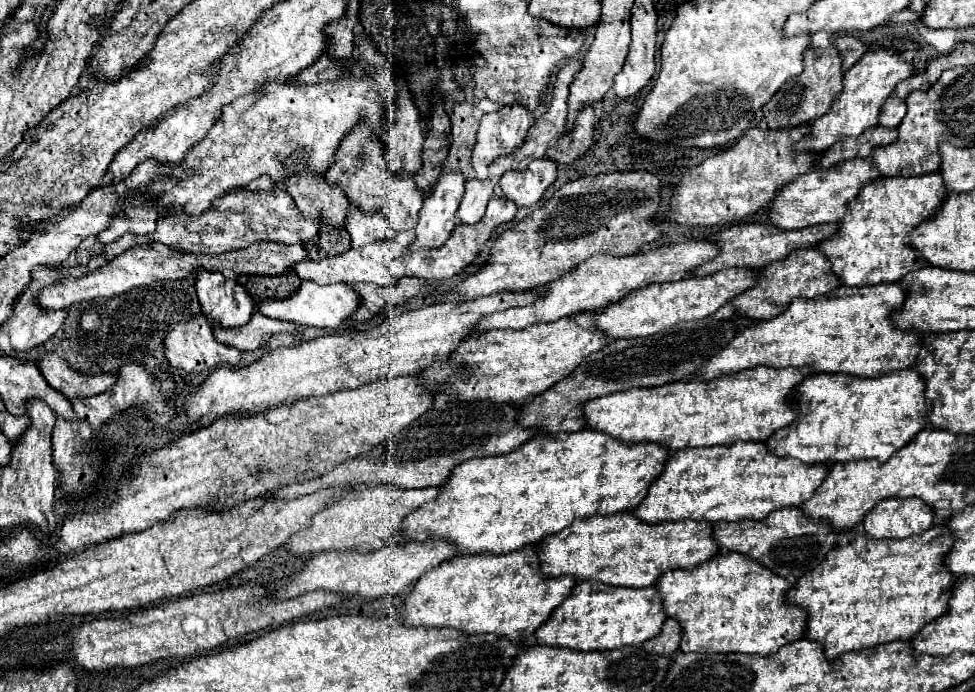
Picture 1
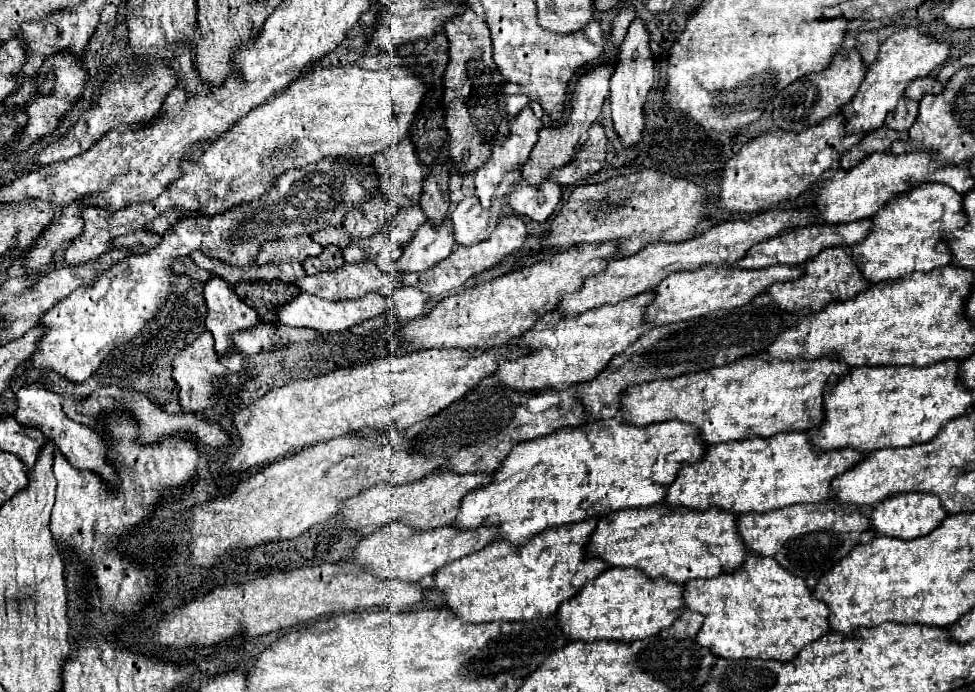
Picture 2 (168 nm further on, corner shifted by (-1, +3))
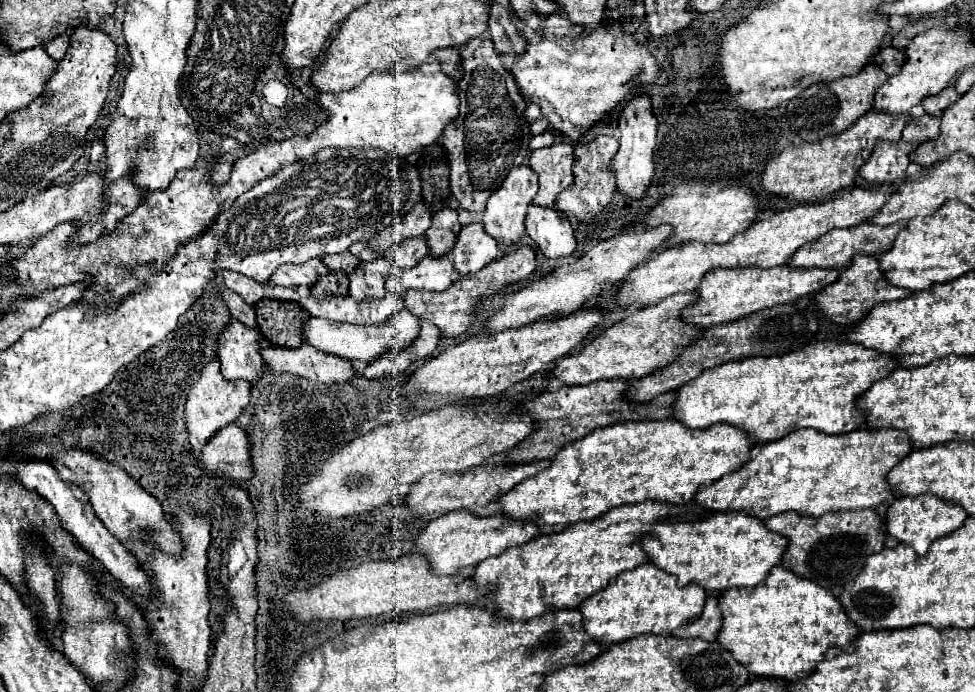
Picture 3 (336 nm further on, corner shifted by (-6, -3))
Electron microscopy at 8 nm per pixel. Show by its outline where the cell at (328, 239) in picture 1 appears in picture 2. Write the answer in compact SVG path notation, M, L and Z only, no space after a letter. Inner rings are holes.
M328 244L320 256L314 256L314 258L306 258L302 262L306 274L318 274L318 272L324 272L324 270L332 270L332 268L340 268L344 264L344 258L342 258L342 250L334 244Z

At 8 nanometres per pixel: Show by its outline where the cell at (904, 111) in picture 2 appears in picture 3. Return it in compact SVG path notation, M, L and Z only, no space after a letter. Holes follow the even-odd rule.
M929 114L913 118L903 130L903 140L921 144L921 142L927 142L931 138L937 138L939 136L939 124L941 124L941 120L929 116Z

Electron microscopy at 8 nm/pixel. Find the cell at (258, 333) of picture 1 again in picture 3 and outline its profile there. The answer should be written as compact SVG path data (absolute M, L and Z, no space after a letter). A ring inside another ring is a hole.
M303 344L297 350L271 346L271 348L261 350L261 354L267 366L275 372L295 374L295 376L321 382L327 386L345 384L355 378L355 370L349 360L315 350L311 344Z

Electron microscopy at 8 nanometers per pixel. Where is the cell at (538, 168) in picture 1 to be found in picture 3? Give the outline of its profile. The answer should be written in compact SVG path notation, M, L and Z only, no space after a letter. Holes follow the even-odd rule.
M531 206L527 210L525 226L527 236L547 258L565 258L571 256L577 248L577 240L569 218L553 208Z

